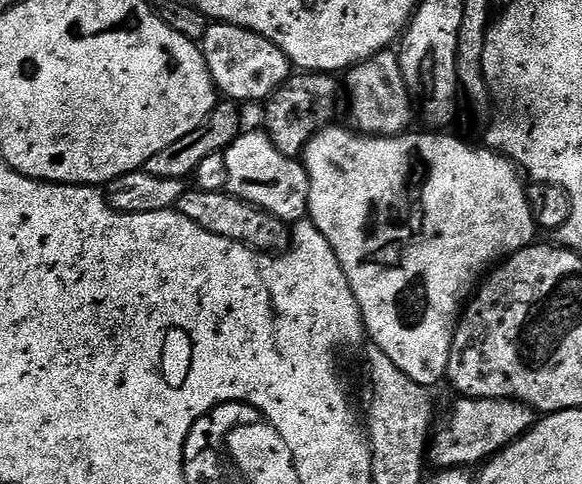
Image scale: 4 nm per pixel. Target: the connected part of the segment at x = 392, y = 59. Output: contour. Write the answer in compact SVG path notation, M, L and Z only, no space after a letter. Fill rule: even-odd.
M386 49L377 55L350 67L343 79L343 87L349 90L349 111L353 114L352 126L360 134L374 137L403 135L415 123L415 104L409 95L401 72L398 52ZM346 78L346 79L345 79ZM345 79L345 83L344 83Z

